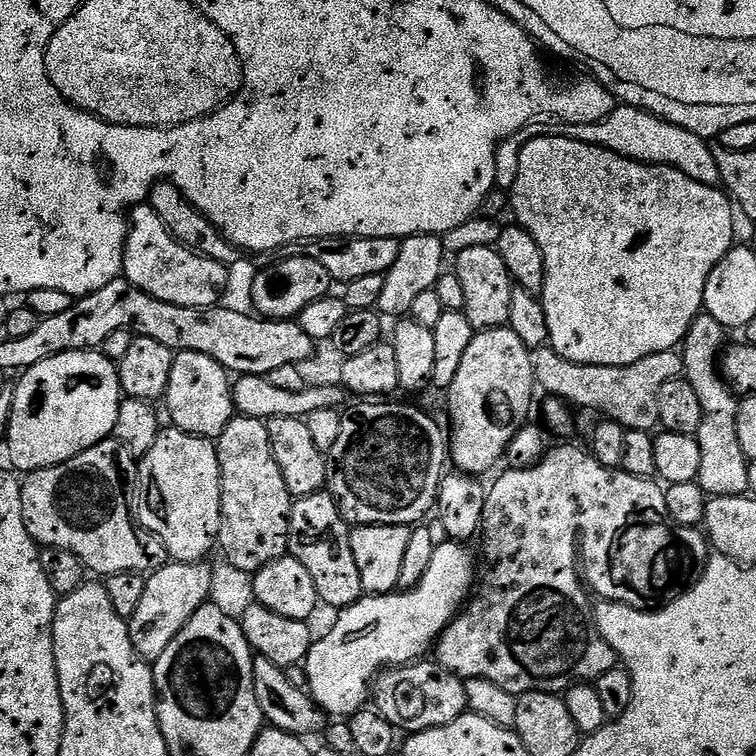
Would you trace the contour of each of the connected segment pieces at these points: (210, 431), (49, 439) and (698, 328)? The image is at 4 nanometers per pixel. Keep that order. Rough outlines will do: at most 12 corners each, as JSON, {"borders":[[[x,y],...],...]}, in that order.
{"borders":[[[177,351],[171,423],[219,438],[234,415],[228,369]],[[103,351],[25,369],[6,437],[17,473],[70,462],[115,433]],[[701,314],[684,335],[684,376],[702,402],[700,489],[748,491],[740,400],[722,375],[726,330]]]}

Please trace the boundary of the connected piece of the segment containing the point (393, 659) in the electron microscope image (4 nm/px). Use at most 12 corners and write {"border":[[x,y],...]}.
{"border":[[440,542],[413,588],[365,594],[303,661],[329,717],[369,703],[380,673],[429,655],[474,588]]}

